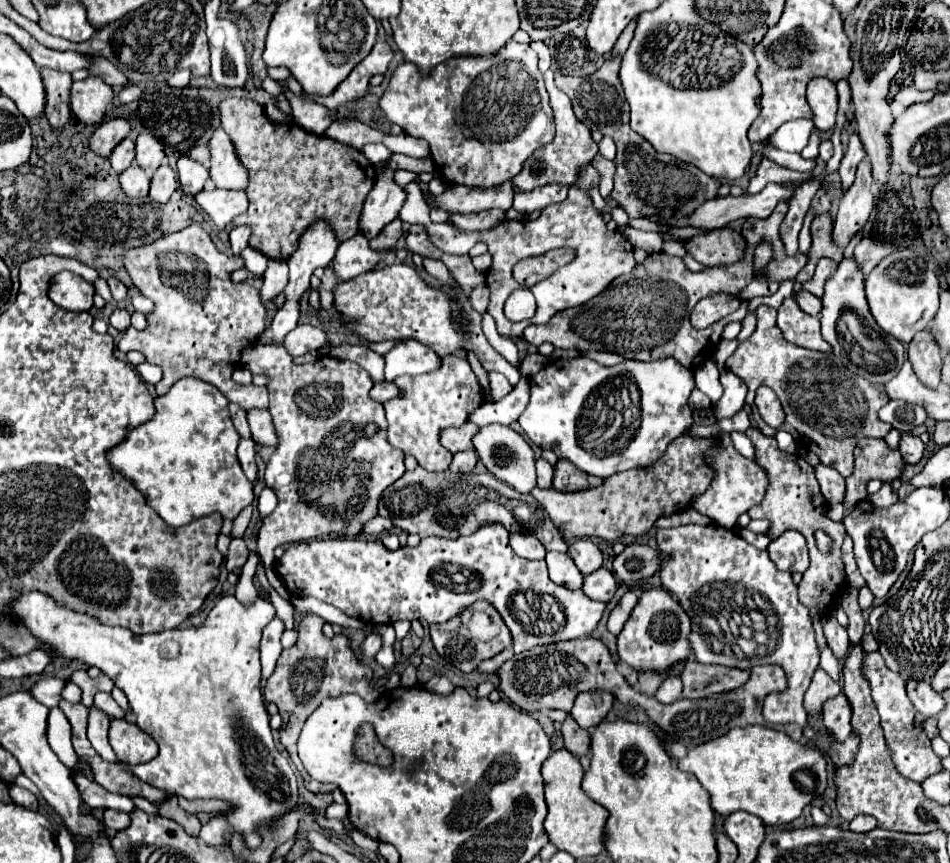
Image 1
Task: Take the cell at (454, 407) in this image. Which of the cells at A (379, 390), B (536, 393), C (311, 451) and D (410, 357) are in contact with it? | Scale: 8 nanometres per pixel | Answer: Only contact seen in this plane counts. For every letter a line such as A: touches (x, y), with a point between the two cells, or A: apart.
A: touches (396, 395)
B: apart
C: touches (386, 432)
D: touches (420, 373)

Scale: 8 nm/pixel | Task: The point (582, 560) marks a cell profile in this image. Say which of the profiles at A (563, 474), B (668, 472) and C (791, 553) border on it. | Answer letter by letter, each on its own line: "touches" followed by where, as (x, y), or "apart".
A: apart
B: touches (578, 537)
C: apart

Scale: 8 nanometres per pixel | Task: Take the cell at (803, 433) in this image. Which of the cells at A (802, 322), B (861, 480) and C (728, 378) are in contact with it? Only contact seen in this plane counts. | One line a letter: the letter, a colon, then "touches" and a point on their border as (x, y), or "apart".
A: touches (795, 343)
B: touches (855, 448)
C: touches (741, 379)

